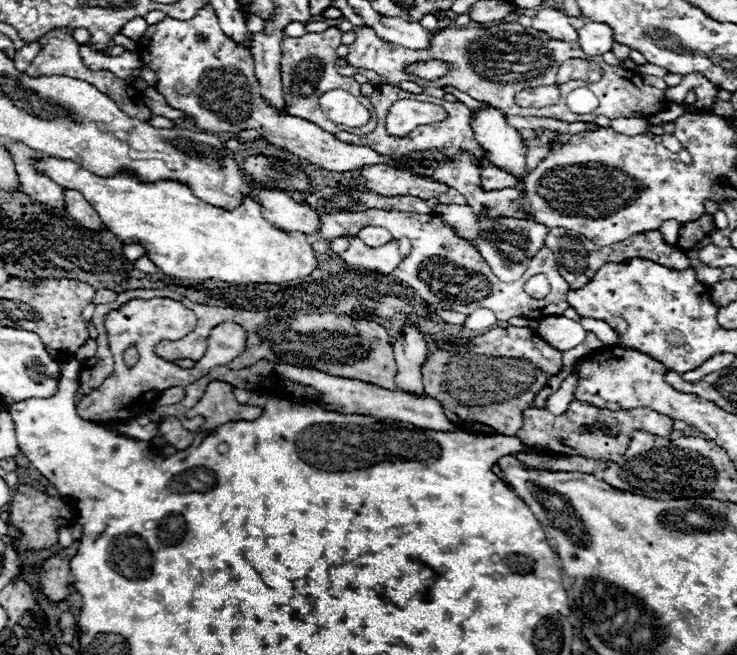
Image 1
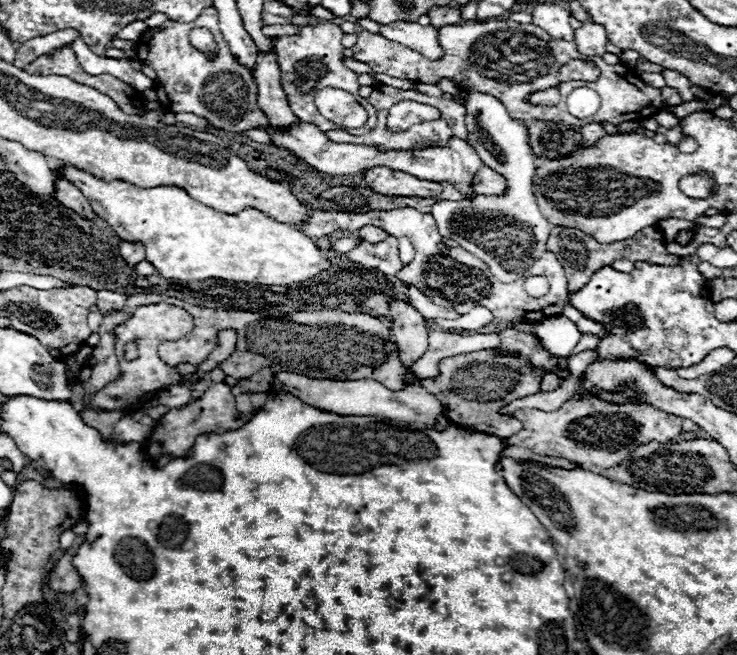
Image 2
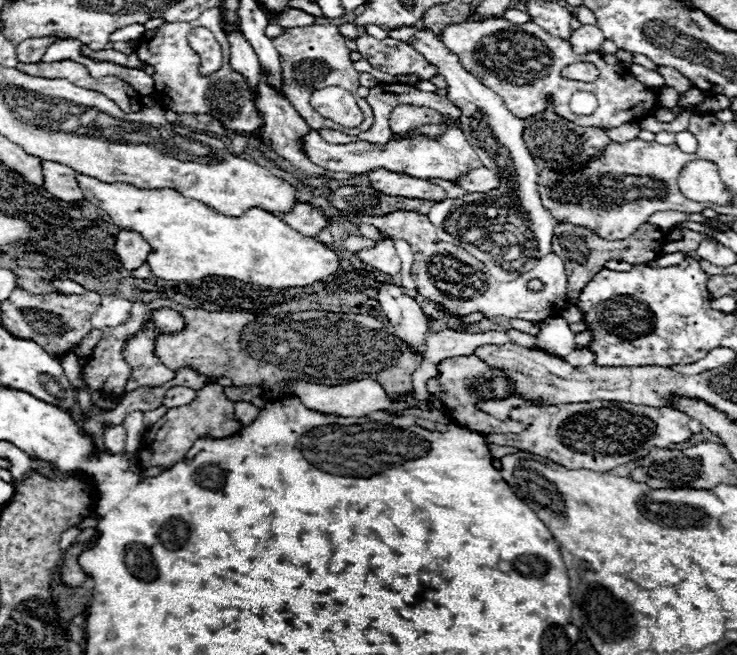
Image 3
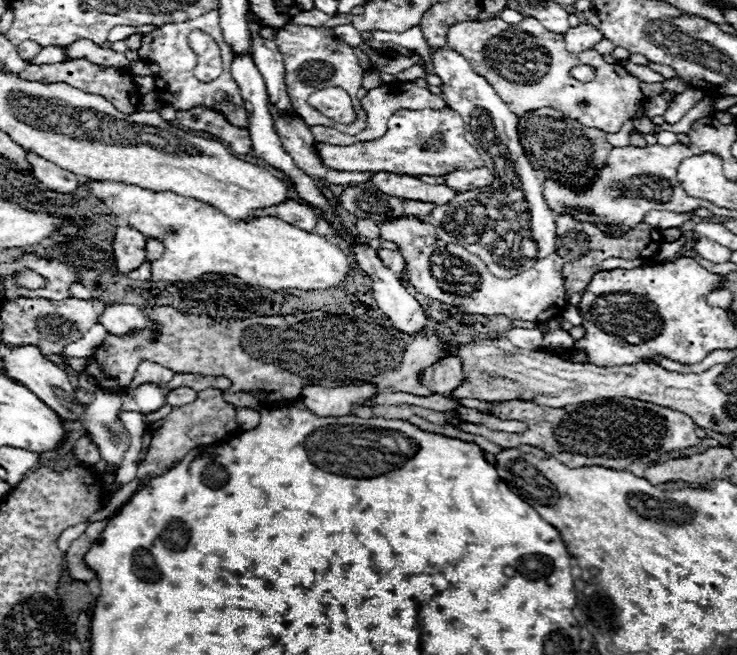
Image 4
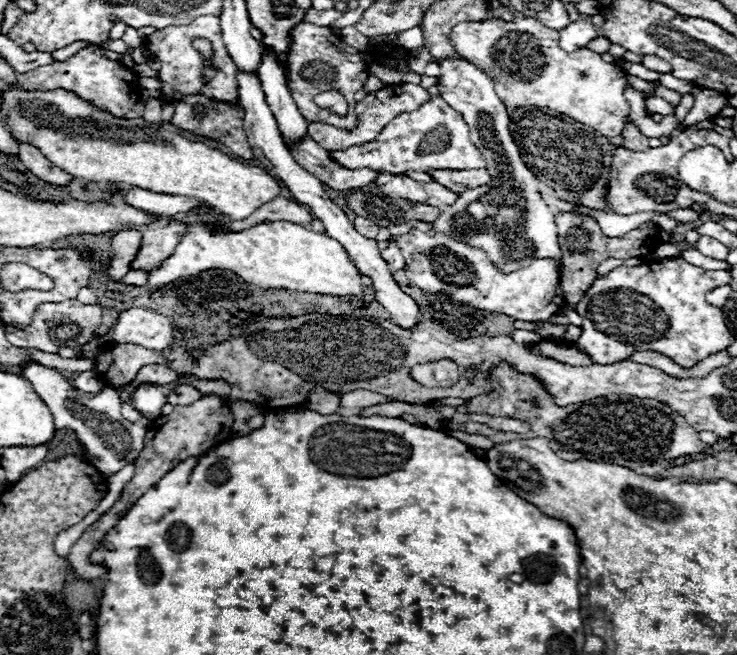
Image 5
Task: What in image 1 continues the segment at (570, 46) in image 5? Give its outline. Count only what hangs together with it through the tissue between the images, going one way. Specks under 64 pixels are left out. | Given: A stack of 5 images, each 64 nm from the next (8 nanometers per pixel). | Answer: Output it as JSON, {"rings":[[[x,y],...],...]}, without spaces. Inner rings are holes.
{"rings":[[[588,22],[584,28],[578,30],[578,44],[588,56],[600,56],[614,46],[612,28],[602,22]]]}

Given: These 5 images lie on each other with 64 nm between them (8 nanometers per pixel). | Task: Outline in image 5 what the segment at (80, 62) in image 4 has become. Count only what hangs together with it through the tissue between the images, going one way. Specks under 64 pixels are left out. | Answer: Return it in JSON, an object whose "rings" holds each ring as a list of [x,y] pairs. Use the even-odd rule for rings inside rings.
{"rings":[[[90,48],[80,50],[76,56],[64,62],[52,62],[24,74],[16,74],[16,80],[20,86],[28,90],[52,90],[52,88],[72,90],[80,94],[84,100],[92,100],[94,104],[108,108],[114,116],[128,114],[140,102],[140,92],[138,92],[140,86],[136,74],[118,62],[102,58],[98,52],[92,52]]]}

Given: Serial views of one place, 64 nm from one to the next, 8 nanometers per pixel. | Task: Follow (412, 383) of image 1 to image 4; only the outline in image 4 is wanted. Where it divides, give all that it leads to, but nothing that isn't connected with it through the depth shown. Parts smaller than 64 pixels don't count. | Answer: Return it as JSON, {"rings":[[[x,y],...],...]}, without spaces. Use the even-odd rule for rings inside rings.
{"rings":[[[354,246],[354,252],[360,262],[360,268],[372,278],[372,290],[374,290],[374,300],[378,302],[378,308],[386,314],[386,318],[394,324],[394,328],[400,332],[408,332],[410,336],[420,334],[426,328],[426,316],[424,316],[424,310],[418,304],[418,300],[406,292],[406,288],[400,284],[400,280],[394,276],[394,272],[384,268],[384,264],[380,262],[380,258],[376,256],[374,250],[370,250],[368,246]]]}

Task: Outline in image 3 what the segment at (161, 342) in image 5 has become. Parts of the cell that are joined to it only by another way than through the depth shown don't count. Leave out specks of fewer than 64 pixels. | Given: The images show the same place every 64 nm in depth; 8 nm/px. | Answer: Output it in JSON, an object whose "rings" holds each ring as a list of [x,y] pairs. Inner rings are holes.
{"rings":[[[102,294],[102,304],[100,308],[92,314],[92,326],[94,328],[104,328],[104,326],[116,326],[124,318],[130,316],[130,302],[118,296],[106,296]]]}

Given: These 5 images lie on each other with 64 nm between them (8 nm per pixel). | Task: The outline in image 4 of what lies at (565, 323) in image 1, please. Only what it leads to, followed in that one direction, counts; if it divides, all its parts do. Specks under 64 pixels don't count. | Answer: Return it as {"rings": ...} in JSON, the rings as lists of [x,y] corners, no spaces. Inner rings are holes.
{"rings":[[[552,318],[544,324],[548,326],[548,332],[544,334],[544,340],[542,340],[540,348],[548,350],[548,352],[570,352],[570,350],[574,350],[574,344],[576,344],[574,338],[566,330],[560,328],[558,320]]]}

